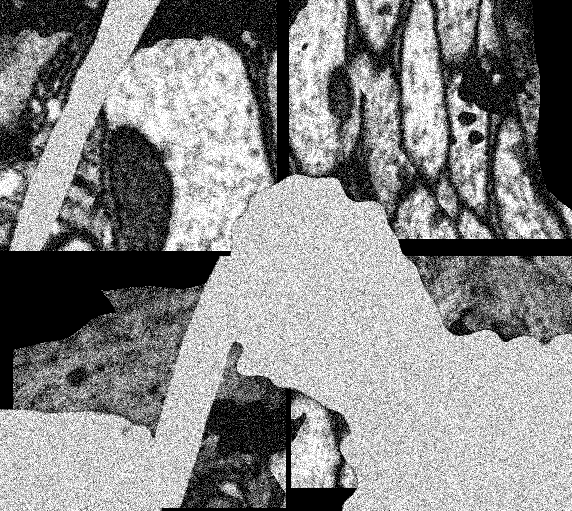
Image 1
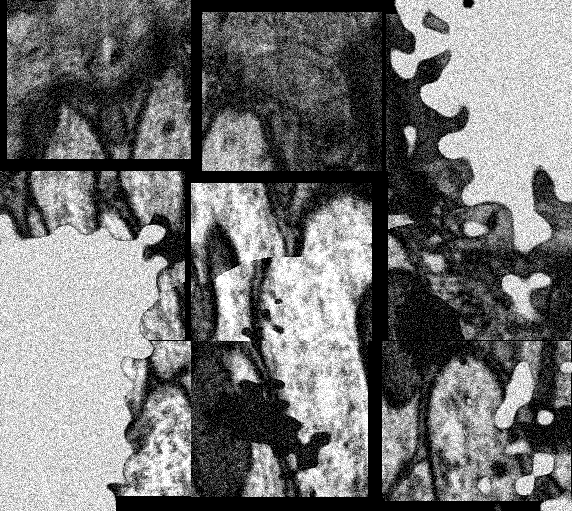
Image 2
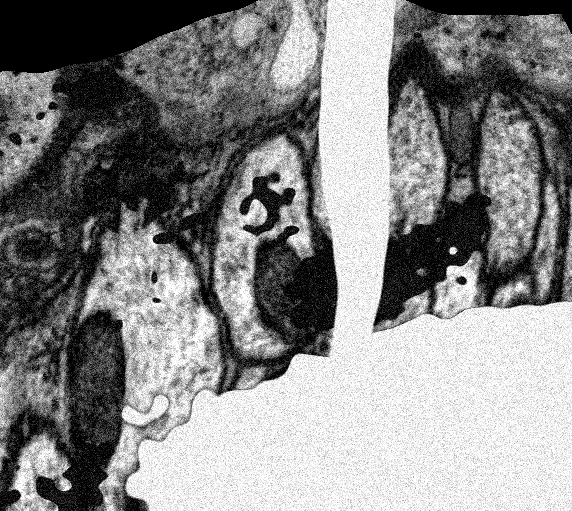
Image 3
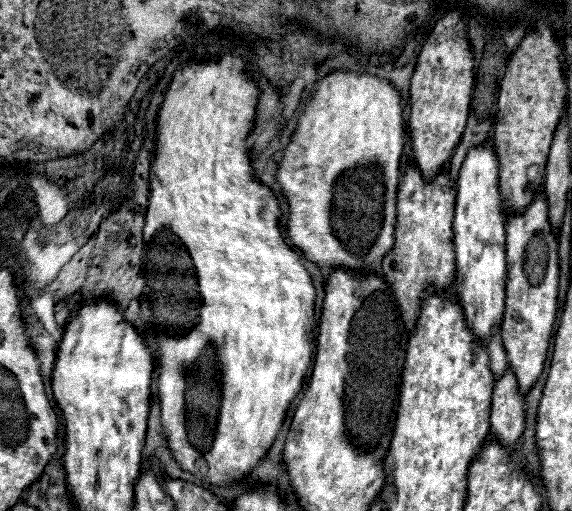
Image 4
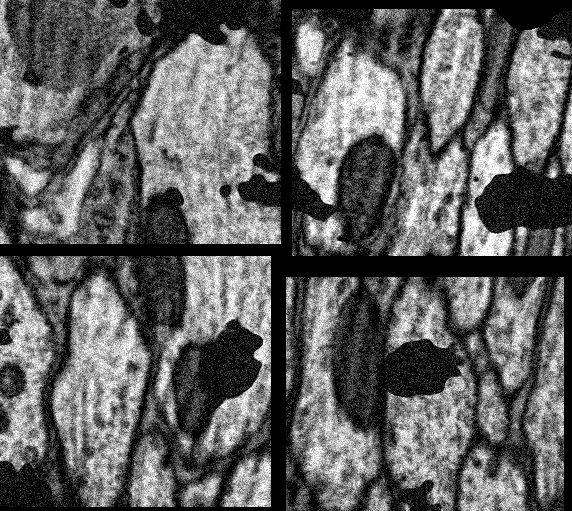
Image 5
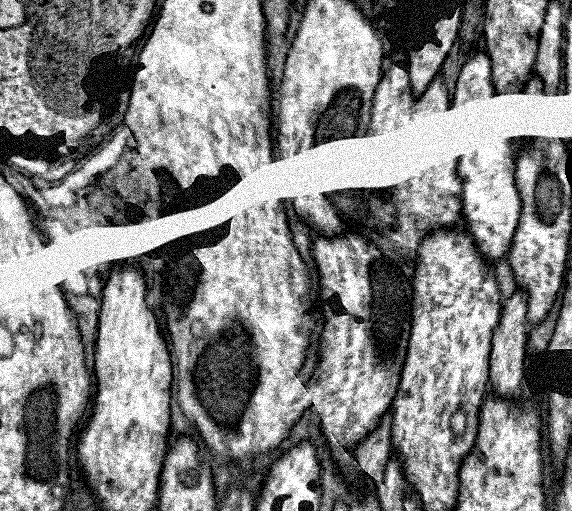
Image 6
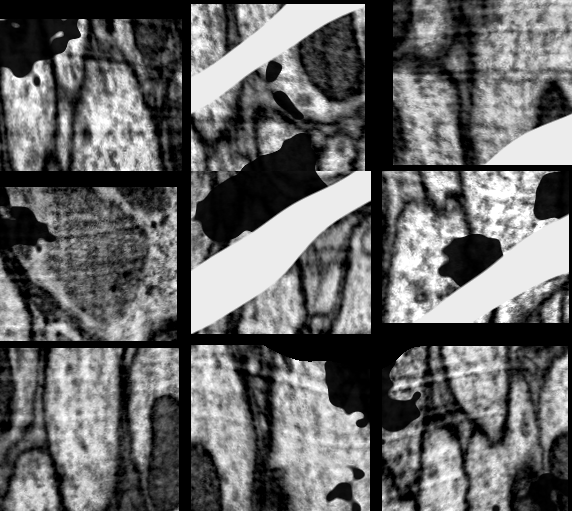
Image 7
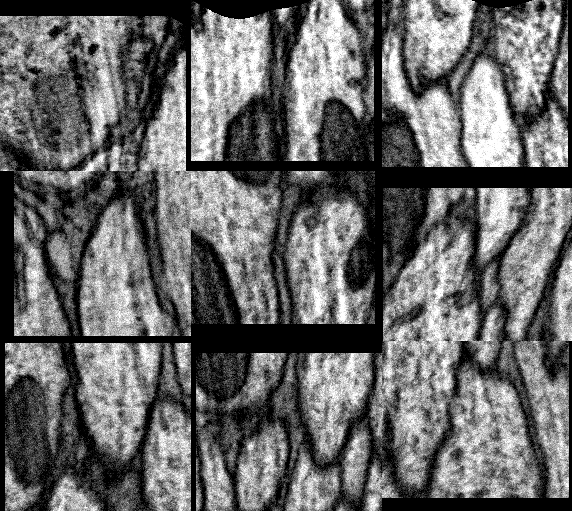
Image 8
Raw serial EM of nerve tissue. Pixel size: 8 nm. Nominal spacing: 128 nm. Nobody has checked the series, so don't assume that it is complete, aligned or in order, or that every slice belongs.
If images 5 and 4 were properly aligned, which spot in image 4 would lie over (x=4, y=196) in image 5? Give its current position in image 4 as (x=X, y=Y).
(x=35, y=206)

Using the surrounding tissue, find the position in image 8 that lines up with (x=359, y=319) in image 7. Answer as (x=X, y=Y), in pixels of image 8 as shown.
(x=22, y=293)

